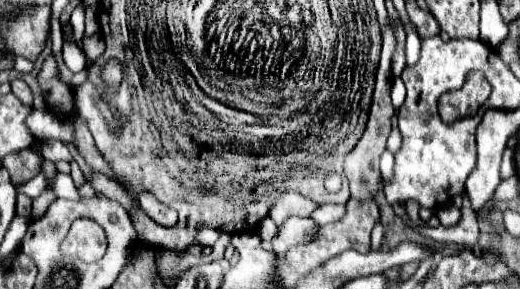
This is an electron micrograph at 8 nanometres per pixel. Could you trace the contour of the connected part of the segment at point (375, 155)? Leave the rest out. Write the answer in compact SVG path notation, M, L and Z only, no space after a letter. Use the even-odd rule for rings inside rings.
M391 26L387 28L387 32L383 34L383 52L381 52L381 62L375 74L375 90L373 90L373 104L369 110L369 120L367 120L367 128L365 134L361 136L361 140L355 144L355 148L347 154L345 158L345 174L351 186L351 196L355 198L367 198L367 188L379 188L379 156L385 150L385 142L387 136L391 132L391 116L395 112L391 98L389 98L389 90L391 90L391 54L395 50L395 38L393 38L393 30Z

